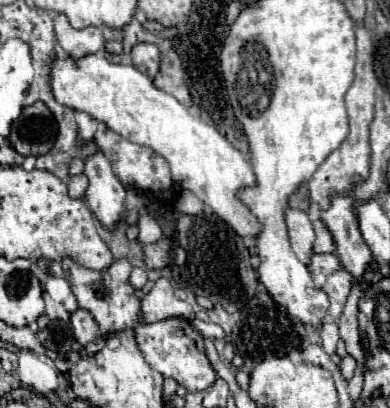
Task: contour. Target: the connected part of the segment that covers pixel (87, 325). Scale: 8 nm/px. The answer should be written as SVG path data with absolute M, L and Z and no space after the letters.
M77 310L71 314L71 328L73 328L75 340L81 346L85 346L87 342L93 342L99 336L99 326L87 310Z

